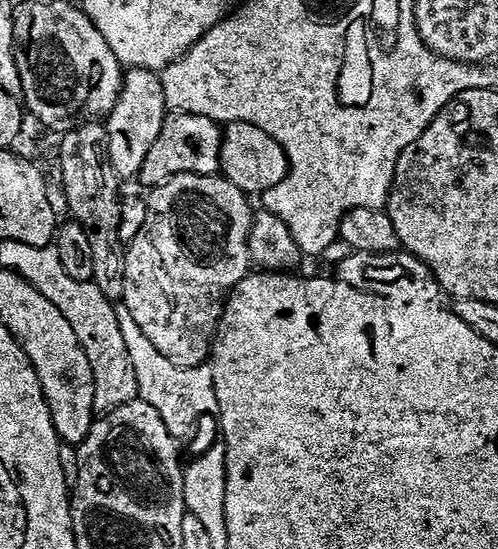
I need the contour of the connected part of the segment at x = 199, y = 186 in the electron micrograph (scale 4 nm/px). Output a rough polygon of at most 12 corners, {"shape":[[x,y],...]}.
{"shape":[[218,176],[152,187],[125,248],[130,323],[208,363],[252,271],[248,193]]}

